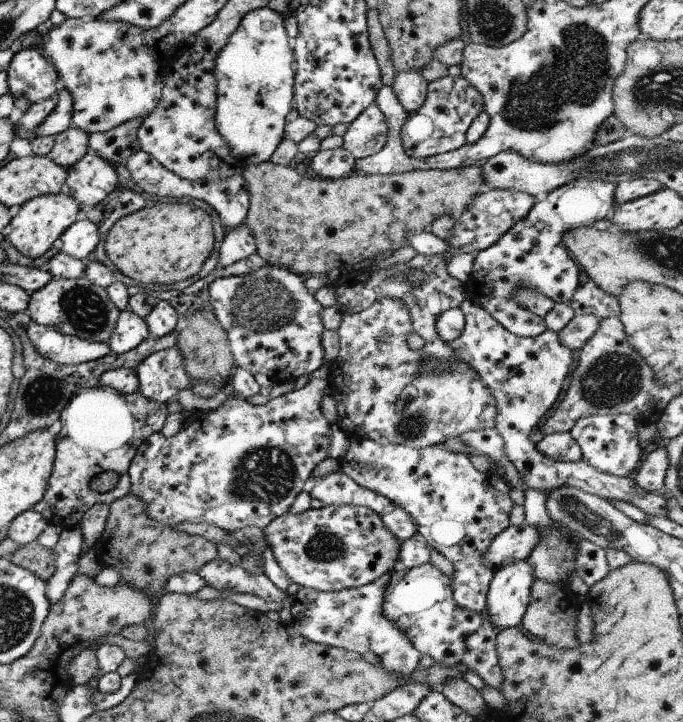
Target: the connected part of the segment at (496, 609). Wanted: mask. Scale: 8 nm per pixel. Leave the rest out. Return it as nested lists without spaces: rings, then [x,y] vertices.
[[[527,559],[493,571],[486,594],[486,619],[496,631],[519,626],[533,581],[533,568]]]

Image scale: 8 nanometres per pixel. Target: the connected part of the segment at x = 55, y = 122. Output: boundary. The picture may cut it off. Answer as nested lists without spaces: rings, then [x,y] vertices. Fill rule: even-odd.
[[[59,88],[56,94],[57,102],[54,109],[43,118],[43,122],[33,132],[23,134],[28,142],[37,136],[54,136],[71,125],[71,94],[65,88]]]

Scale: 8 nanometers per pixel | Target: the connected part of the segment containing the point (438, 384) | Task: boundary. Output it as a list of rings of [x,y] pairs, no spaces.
[[[381,298],[361,312],[342,315],[336,330],[339,342],[337,358],[329,364],[328,395],[335,401],[337,425],[347,440],[372,440],[379,446],[396,444],[418,449],[441,445],[463,432],[493,429],[497,414],[495,400],[475,370],[460,359],[451,368],[441,368],[445,366],[445,360],[435,364],[435,368],[425,366],[424,353],[407,347],[406,338],[411,330],[409,312],[397,298]]]

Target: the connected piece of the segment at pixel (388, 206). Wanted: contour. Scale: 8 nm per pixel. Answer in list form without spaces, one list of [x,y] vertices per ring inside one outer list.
[[[267,160],[243,166],[240,175],[249,192],[245,224],[255,238],[257,254],[265,264],[287,268],[304,277],[323,274],[347,264],[359,264],[381,252],[397,250],[406,241],[406,234],[419,233],[443,214],[457,218],[467,204],[471,204],[471,196],[487,190],[479,163],[451,170],[414,170],[387,176],[353,172],[339,180],[321,180],[309,173],[299,176],[293,166],[281,166]]]

